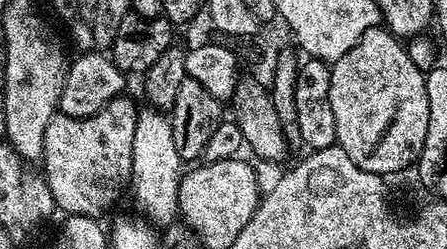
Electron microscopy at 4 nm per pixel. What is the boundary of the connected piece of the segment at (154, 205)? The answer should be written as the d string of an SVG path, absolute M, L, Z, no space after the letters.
M157 107L139 108L136 135L132 139L132 171L129 188L132 193L134 189L135 203L140 208L146 209L145 216L155 226L165 227L179 216L178 192L183 176L184 162L180 151L176 151L176 139L172 133L169 116Z

